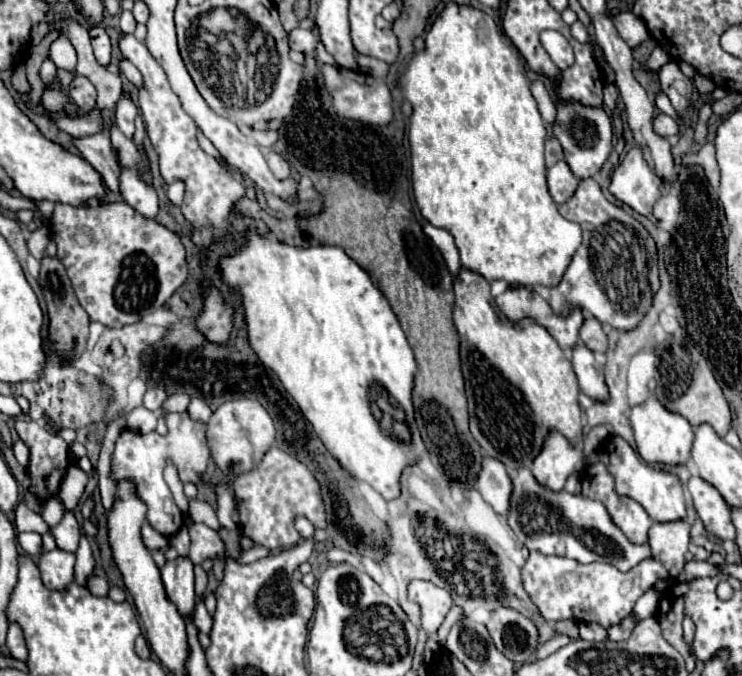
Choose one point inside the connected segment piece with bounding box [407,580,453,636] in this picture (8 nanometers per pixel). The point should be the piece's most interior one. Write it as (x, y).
(434, 602)

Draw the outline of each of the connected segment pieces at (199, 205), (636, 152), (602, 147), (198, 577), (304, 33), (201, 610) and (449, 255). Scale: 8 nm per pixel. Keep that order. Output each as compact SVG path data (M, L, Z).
M121 34L119 36L119 50L121 54L135 64L135 68L143 76L143 86L139 88L139 110L145 122L145 130L149 134L149 140L159 154L159 166L161 176L169 184L177 178L185 182L185 200L181 204L181 212L185 218L193 224L193 242L207 248L213 238L219 236L227 228L227 216L231 206L245 196L245 188L209 154L205 154L195 138L197 124L185 110L181 110L181 102L177 94L173 94L169 80L165 76L165 70L159 66L159 62L149 54L147 46L139 42L133 34Z
M633 146L611 174L609 192L631 206L635 212L649 216L653 204L661 198L661 178L649 170L641 148Z
M557 102L557 122L553 124L553 132L565 150L565 162L569 164L575 178L591 178L597 174L611 152L611 120L603 112L603 108L587 108L581 104L563 104Z
M195 566L195 594L203 596L207 588L207 572L201 566Z
M295 28L289 32L289 46L293 50L299 50L303 54L313 54L317 40L313 36L311 30L303 30L303 28Z
M195 606L193 620L195 620L195 626L199 628L199 632L203 632L203 634L211 632L211 616L207 614L205 606Z
M425 224L423 230L425 230L425 234L433 240L433 244L441 250L447 268L457 276L457 270L461 268L461 262L459 262L459 252L457 252L457 248L455 248L453 236L451 236L447 230L435 228L435 226L431 226L431 224Z

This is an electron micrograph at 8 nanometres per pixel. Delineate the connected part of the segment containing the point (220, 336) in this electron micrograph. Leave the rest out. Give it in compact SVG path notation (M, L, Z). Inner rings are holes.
M211 290L209 298L205 300L205 310L195 320L195 324L209 342L227 342L231 324L233 324L231 316L233 316L233 310L223 304L217 290Z

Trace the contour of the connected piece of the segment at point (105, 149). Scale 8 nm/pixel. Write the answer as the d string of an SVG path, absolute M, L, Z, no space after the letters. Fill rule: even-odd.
M109 130L93 134L89 138L73 138L73 146L79 150L79 154L103 176L105 186L111 192L119 190L119 166L113 160L111 154L111 140Z

